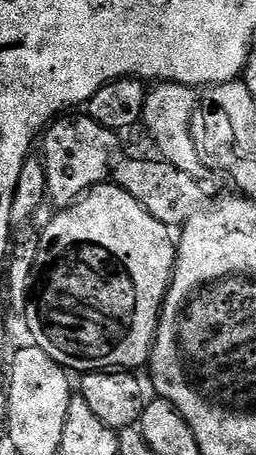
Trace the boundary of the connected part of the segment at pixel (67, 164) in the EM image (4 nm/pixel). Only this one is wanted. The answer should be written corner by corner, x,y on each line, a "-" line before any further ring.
71,112
50,123
41,135
41,161
47,181
46,197
51,202
55,201
56,207
62,208
78,202
95,186
106,183
109,178
109,163
116,157
115,138
116,131
101,128
101,124
89,120
83,112

